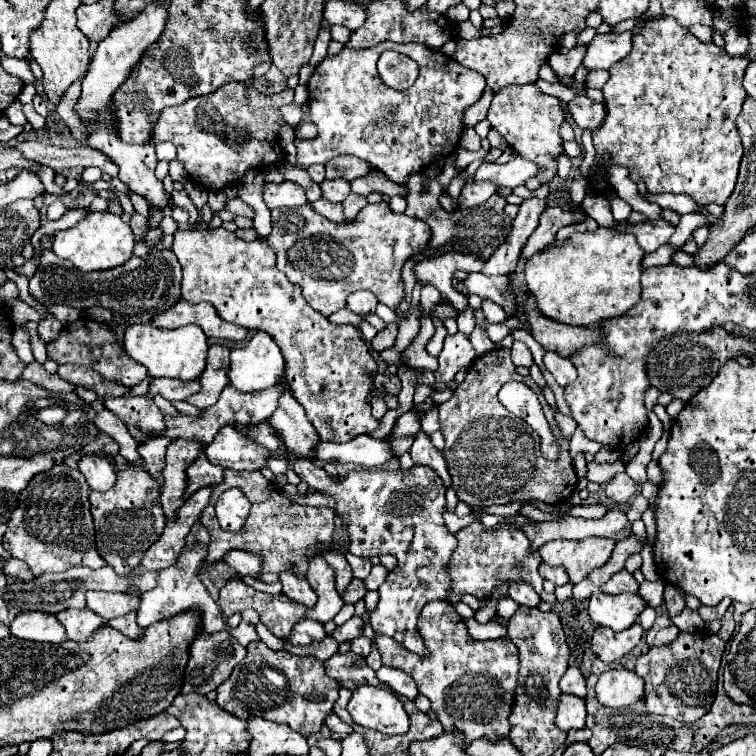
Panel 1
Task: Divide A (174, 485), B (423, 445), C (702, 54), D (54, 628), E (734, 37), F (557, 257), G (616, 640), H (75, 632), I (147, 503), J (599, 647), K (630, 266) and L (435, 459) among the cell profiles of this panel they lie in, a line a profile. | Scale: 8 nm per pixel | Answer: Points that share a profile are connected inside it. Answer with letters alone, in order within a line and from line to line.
A
B L
C
D
E
F K
G J
H
I

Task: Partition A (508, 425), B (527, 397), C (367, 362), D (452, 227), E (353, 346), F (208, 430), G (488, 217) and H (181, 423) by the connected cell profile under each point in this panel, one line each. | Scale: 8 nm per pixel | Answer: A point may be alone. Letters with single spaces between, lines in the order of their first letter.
A
B
C E
D G
F H

